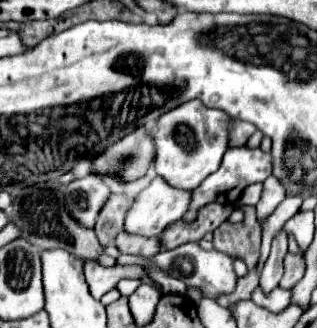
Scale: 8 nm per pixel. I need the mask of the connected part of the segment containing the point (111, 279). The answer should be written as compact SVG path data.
M90 260L86 262L84 268L86 274L86 282L90 286L90 292L96 300L100 300L108 290L112 290L122 278L144 278L146 276L146 268L142 266L122 266L122 268L106 268L100 266L98 262Z

